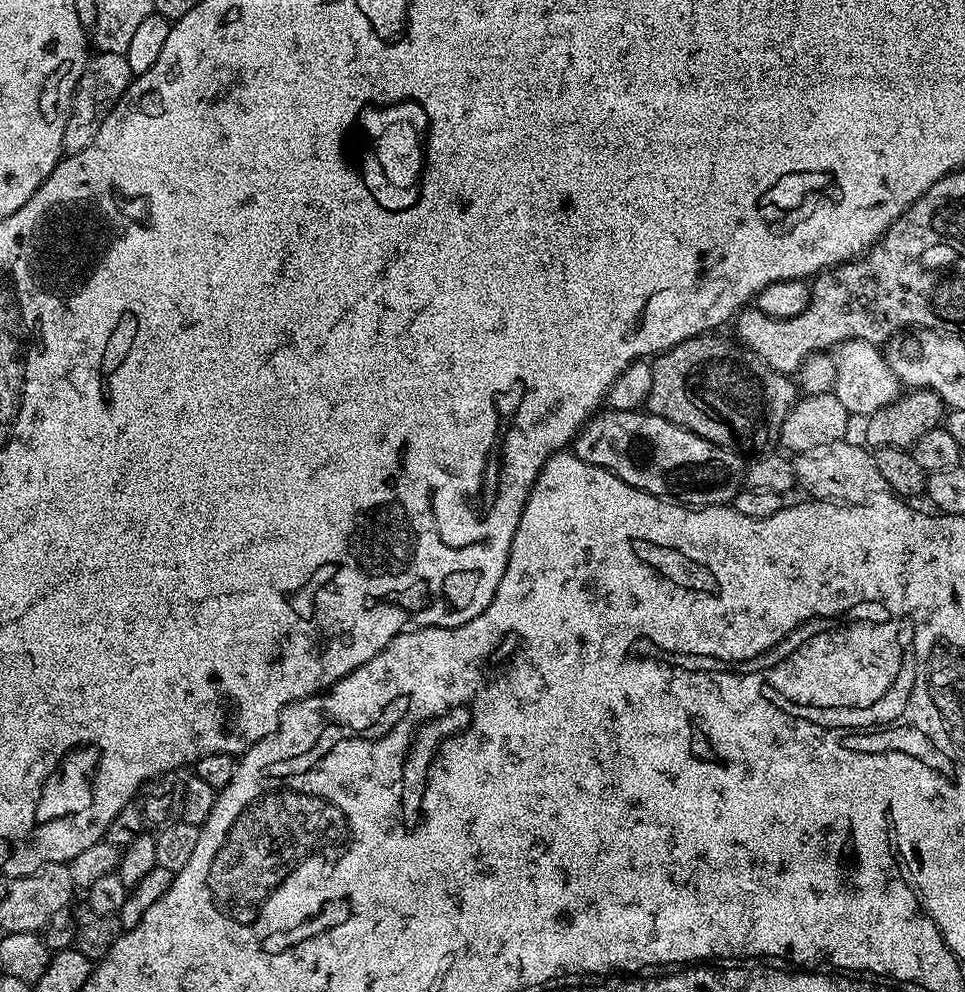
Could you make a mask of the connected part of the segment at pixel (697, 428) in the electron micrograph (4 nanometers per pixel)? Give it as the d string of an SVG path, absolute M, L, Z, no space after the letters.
M720 334L695 336L655 357L651 361L653 382L646 401L647 411L734 452L771 453L779 445L780 427L786 414L796 405L797 385L778 370L770 370L760 356L743 344L729 340L723 340Z

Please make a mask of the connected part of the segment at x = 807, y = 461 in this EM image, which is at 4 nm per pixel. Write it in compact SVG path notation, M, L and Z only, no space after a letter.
M847 439L838 440L835 444L795 457L796 484L804 487L811 499L862 504L885 491L886 485L875 455L863 443L848 443Z

